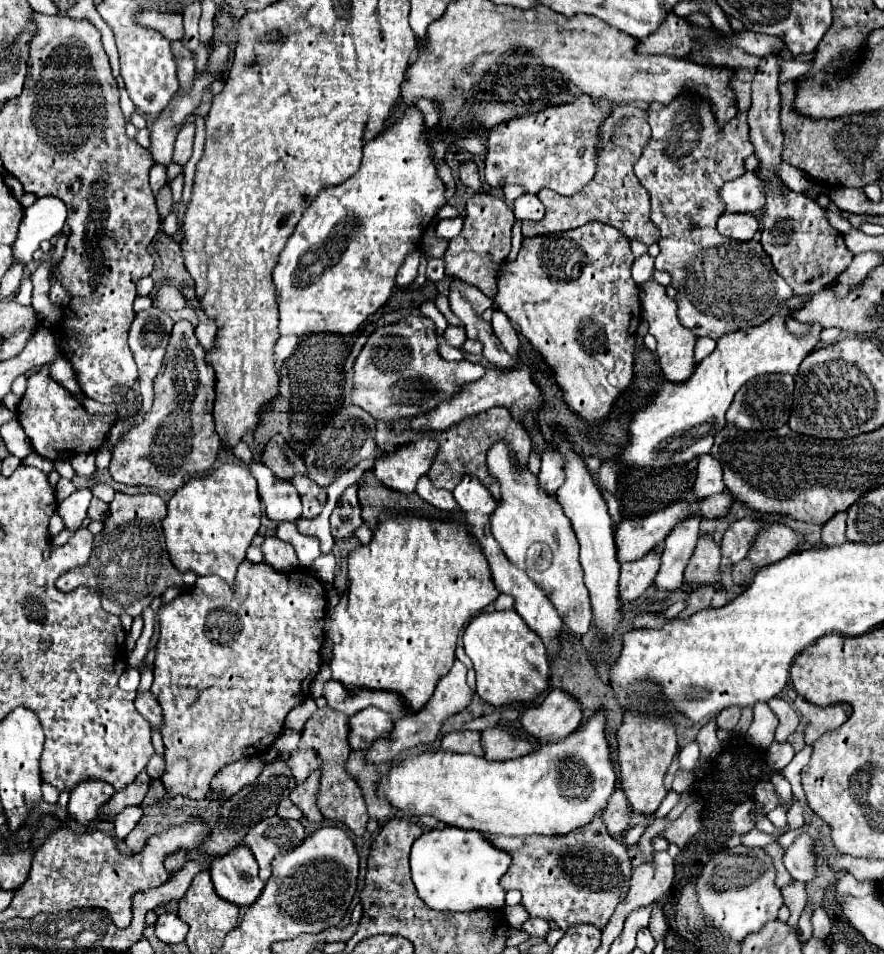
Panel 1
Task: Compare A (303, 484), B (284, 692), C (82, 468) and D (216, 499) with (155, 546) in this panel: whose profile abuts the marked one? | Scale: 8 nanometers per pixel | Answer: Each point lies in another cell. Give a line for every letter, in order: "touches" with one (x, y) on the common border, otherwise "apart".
A: apart
B: touches (191, 587)
C: apart
D: touches (166, 548)

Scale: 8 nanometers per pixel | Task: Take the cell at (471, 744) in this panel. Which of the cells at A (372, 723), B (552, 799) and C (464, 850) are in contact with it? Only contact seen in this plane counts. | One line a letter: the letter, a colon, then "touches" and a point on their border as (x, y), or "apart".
A: apart
B: touches (462, 753)
C: apart

